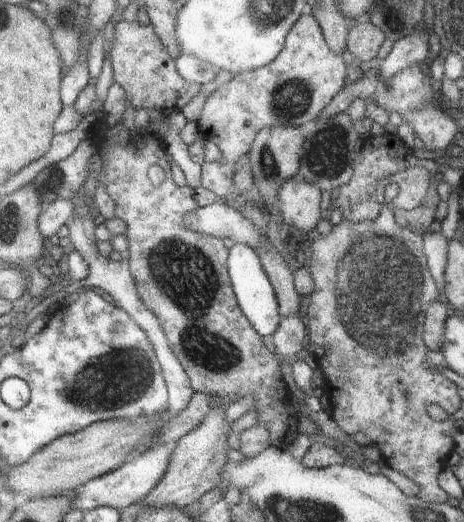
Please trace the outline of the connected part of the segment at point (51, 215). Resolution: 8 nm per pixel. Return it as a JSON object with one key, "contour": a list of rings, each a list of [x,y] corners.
{"contour":[[[60,198],[48,205],[40,215],[40,228],[46,238],[66,233],[75,211],[76,205],[70,198]]]}

